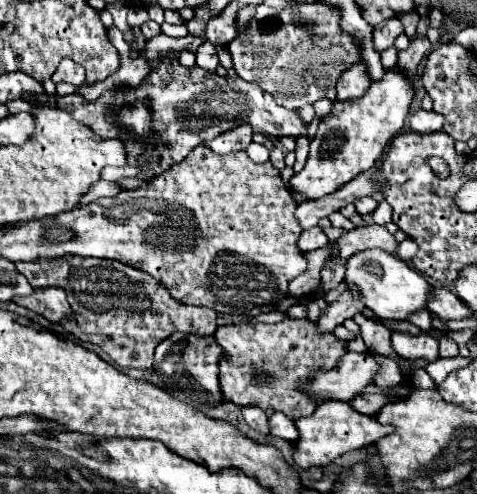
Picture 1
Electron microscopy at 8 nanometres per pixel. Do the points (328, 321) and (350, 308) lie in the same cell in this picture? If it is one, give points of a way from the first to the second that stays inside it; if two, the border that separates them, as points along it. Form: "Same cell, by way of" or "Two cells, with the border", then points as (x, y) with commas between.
Same cell, by way of (344, 314)

